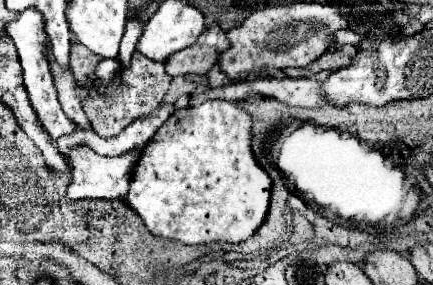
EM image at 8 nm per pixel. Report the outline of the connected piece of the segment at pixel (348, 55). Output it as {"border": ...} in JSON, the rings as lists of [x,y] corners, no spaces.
{"border":[[[347,44],[343,48],[339,48],[337,52],[325,52],[319,60],[315,60],[313,64],[305,66],[305,68],[285,68],[283,72],[289,76],[289,78],[307,78],[307,76],[315,76],[319,72],[333,72],[333,70],[341,70],[345,66],[351,64],[353,56],[357,54],[357,48]]]}

